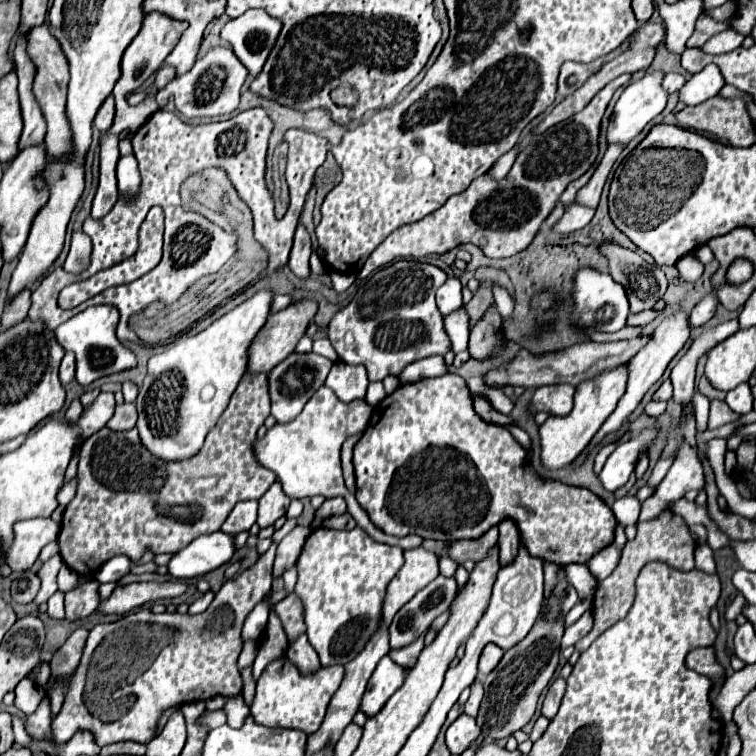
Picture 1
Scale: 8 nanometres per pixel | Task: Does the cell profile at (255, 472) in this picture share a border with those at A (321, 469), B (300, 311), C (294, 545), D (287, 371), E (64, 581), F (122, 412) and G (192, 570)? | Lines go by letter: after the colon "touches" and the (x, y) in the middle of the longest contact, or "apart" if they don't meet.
A: touches (260, 464)
B: touches (258, 372)
C: apart
D: touches (268, 393)
E: touches (71, 568)
F: touches (118, 431)
G: touches (195, 538)

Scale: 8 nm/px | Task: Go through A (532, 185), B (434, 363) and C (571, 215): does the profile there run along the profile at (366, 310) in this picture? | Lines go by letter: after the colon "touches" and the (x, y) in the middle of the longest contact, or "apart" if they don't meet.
A: touches (391, 263)
B: touches (418, 359)
C: apart

